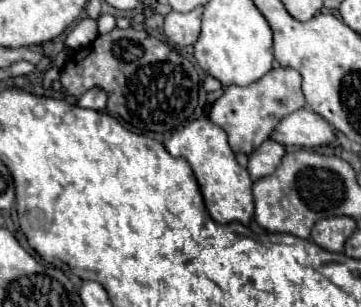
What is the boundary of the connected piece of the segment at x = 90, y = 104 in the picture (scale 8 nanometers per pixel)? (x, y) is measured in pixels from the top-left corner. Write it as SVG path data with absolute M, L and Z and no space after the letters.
M91 88L91 90L87 90L87 92L79 98L77 104L83 106L83 108L105 110L105 106L107 106L107 92L105 92L103 88Z

